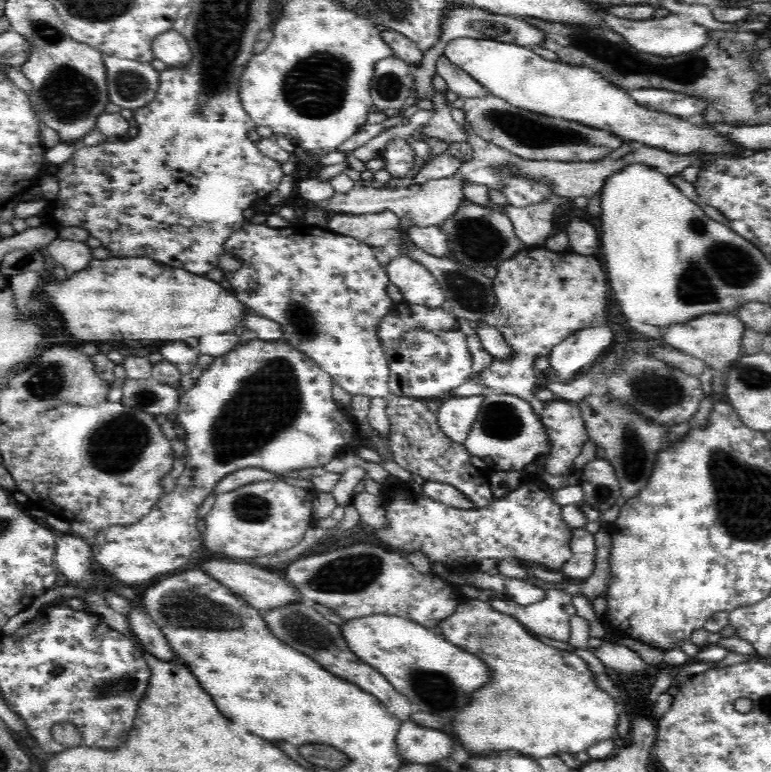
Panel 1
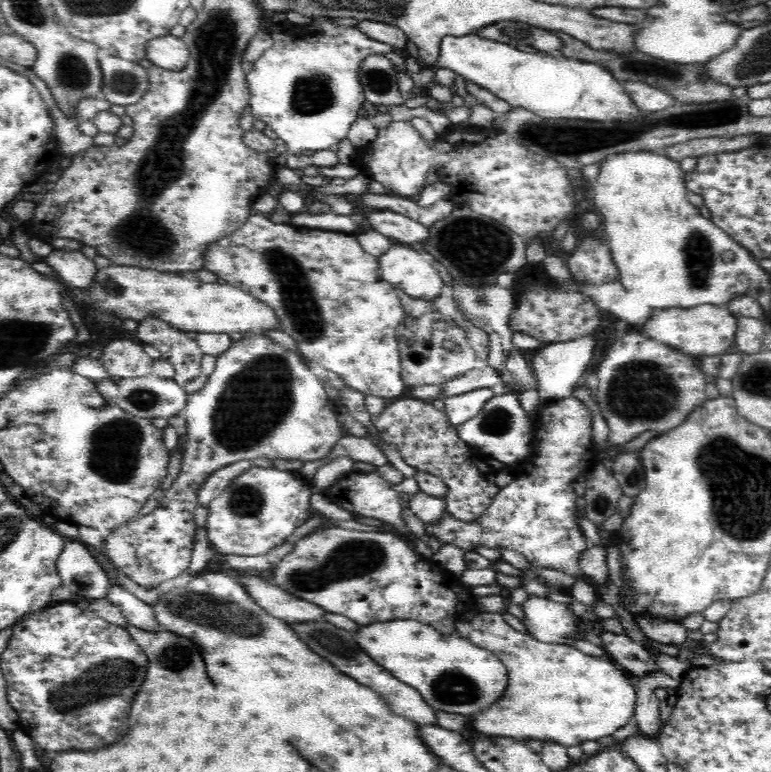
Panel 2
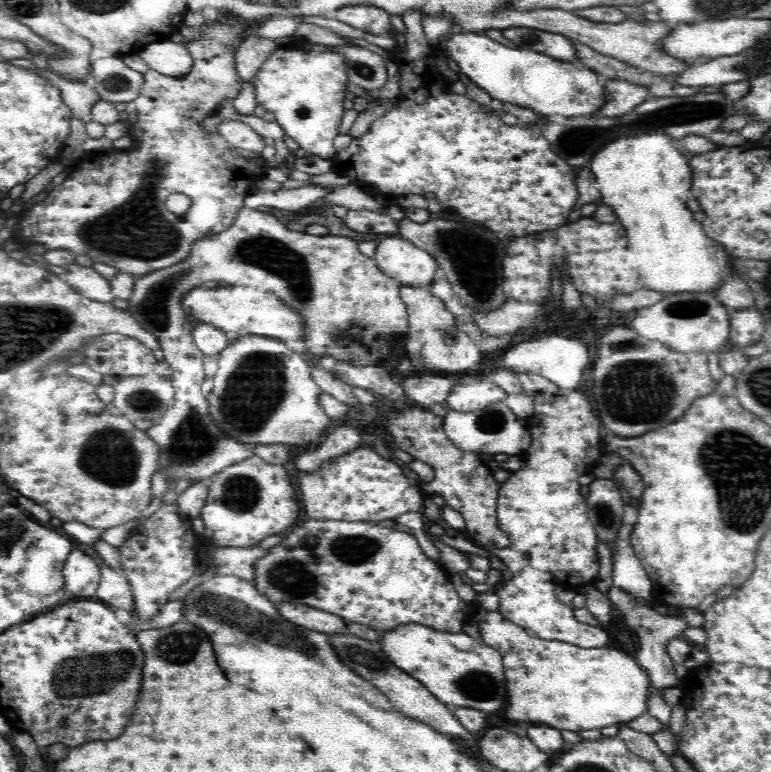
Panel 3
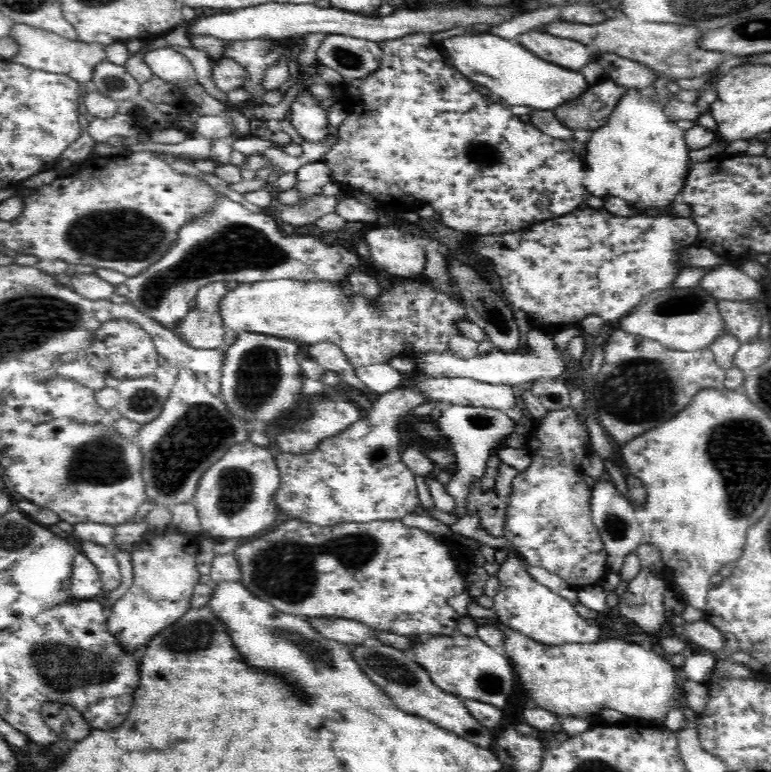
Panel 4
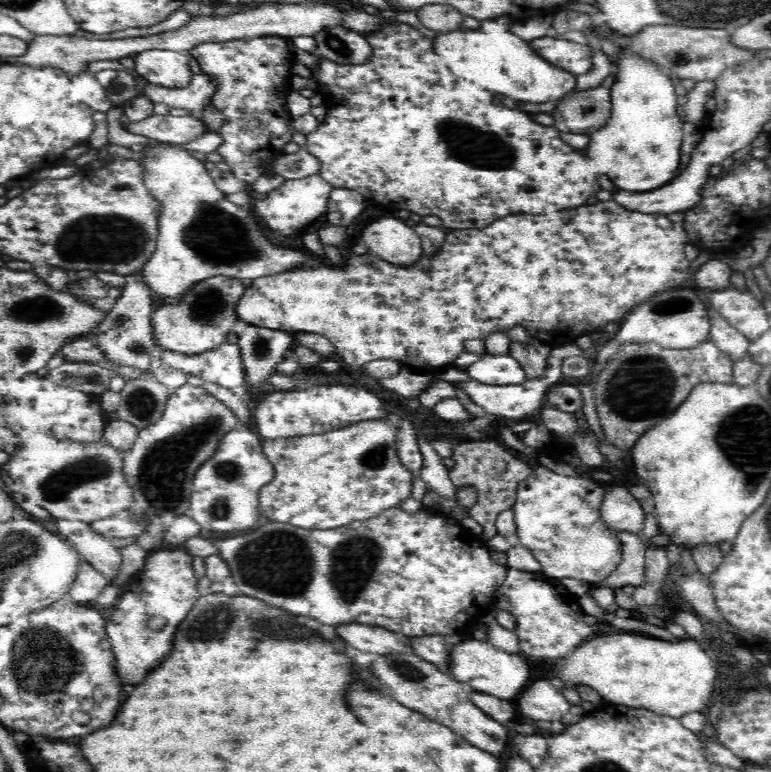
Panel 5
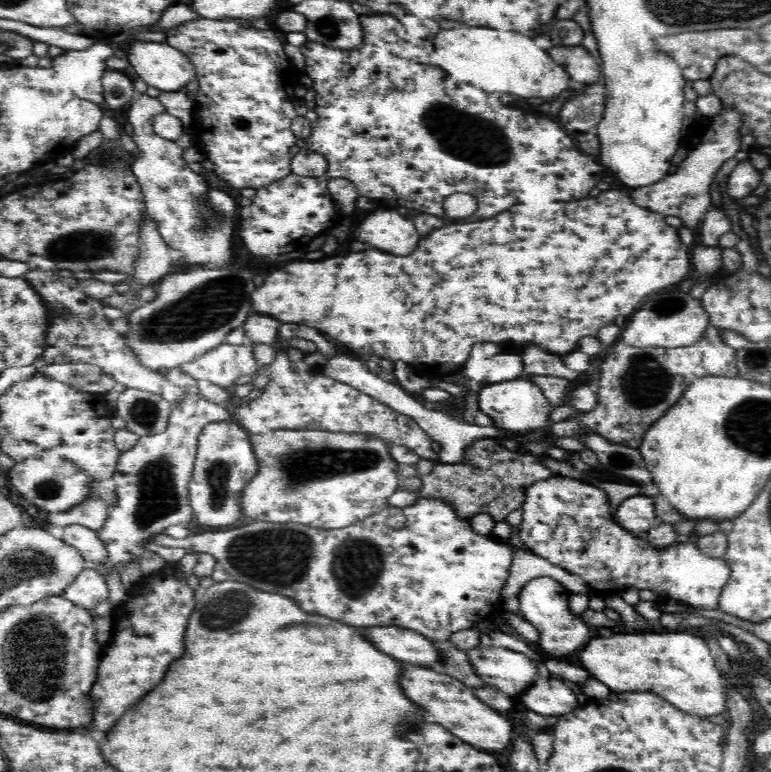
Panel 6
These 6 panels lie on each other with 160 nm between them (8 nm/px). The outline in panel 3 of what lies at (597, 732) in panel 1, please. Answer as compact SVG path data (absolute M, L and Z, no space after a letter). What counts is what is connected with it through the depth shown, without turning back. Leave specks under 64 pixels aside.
M483 608L474 614L480 627L480 640L498 650L504 664L504 674L508 680L508 720L536 720L534 724L550 724L554 728L566 730L594 730L610 724L627 723L648 713L648 701L652 681L644 668L639 666L635 656L609 646L598 649L582 649L560 641L543 641L527 634L520 626L506 620L498 611Z

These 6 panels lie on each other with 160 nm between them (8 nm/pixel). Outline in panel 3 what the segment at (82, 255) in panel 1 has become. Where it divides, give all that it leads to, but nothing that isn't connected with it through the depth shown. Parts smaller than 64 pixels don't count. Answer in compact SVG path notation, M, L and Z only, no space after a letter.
M72 262L65 268L63 280L83 296L101 303L111 303L115 299L110 292L111 282L96 272L93 266L84 267Z

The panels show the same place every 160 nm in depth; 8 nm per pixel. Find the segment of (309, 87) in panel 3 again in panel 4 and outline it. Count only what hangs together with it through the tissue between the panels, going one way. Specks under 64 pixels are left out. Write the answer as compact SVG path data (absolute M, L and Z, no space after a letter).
M308 92L300 94L294 100L290 121L307 142L324 142L326 140L326 134L328 134L326 110L318 104L318 100L310 98Z

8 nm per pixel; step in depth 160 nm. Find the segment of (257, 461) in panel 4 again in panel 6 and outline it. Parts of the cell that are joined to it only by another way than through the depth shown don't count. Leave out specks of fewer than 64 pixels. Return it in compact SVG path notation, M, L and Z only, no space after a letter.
M230 420L208 424L204 432L198 436L197 456L189 482L189 499L193 515L200 524L230 526L238 522L244 513L244 488L260 470L250 435L250 432L240 427L235 420Z

